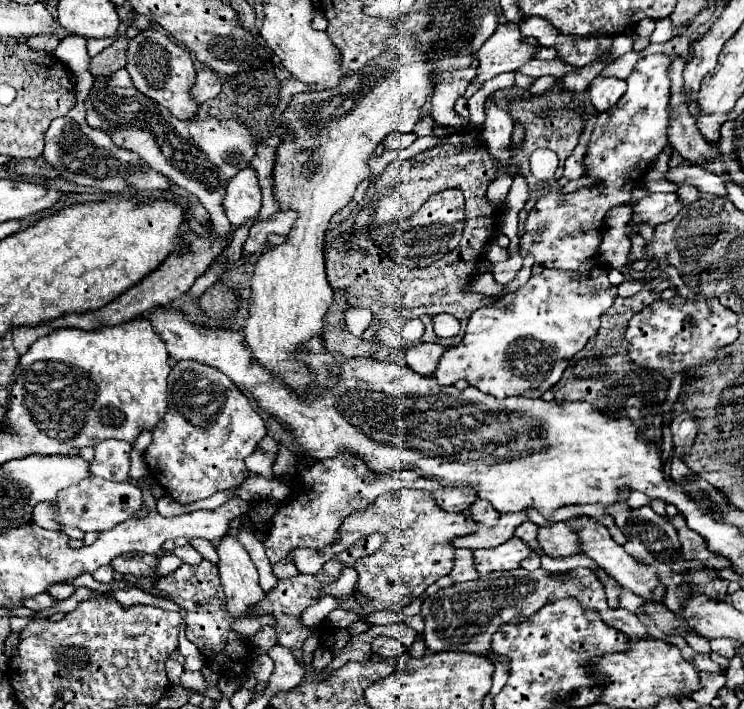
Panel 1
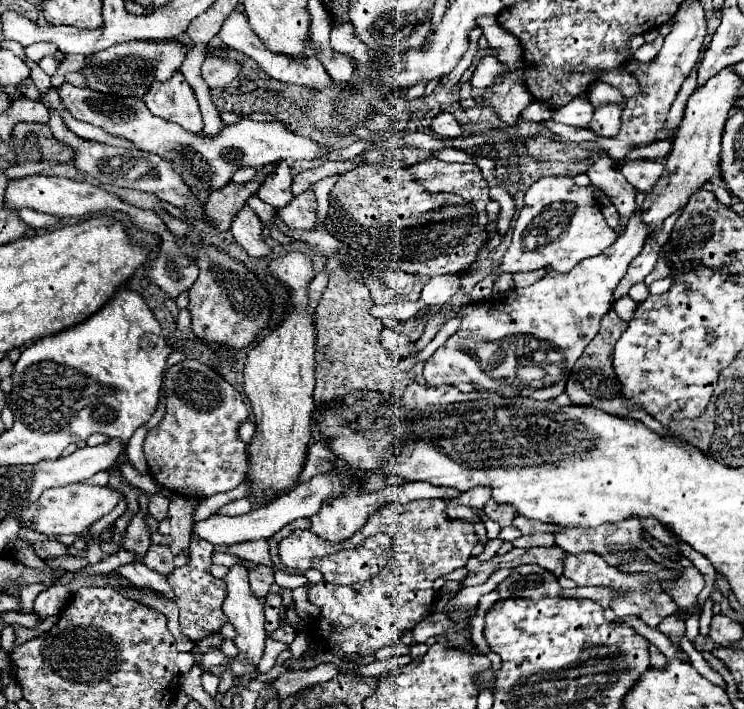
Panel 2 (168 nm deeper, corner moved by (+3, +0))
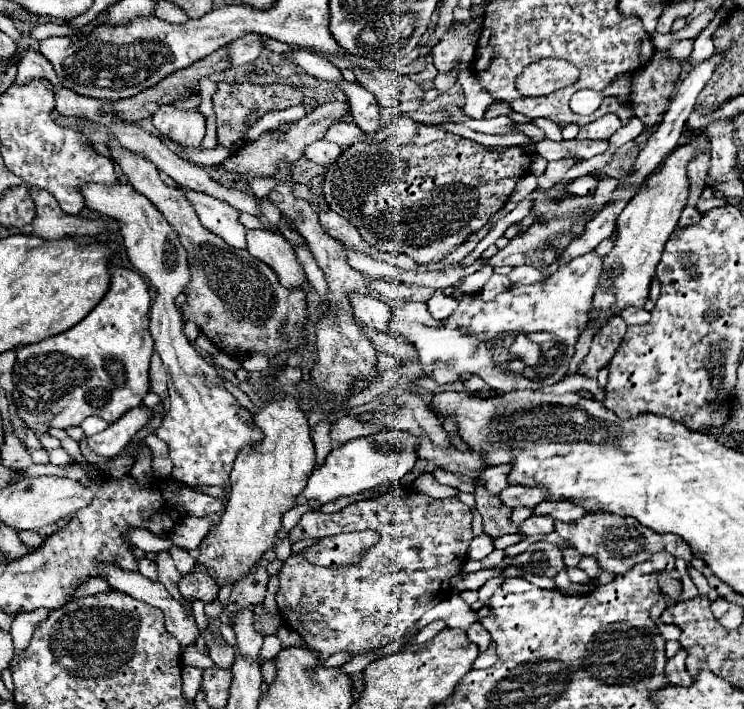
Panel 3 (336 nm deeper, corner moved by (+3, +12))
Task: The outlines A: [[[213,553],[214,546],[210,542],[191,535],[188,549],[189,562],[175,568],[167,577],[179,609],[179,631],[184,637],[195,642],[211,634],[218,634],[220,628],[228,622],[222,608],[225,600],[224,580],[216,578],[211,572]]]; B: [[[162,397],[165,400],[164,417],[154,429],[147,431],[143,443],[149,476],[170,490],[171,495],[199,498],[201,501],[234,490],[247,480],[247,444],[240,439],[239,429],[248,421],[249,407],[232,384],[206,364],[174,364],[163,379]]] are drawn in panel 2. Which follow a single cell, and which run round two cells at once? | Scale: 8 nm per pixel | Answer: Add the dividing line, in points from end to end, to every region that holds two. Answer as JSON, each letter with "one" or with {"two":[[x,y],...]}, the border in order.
{"A":"one","B":"one"}

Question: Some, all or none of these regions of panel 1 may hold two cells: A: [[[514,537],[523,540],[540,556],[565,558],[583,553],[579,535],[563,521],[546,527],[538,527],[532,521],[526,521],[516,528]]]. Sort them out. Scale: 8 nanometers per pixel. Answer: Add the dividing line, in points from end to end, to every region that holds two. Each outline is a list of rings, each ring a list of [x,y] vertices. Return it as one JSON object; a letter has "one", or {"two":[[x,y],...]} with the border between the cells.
{"A":{"two":[[538,527],[536,540],[544,554]]}}

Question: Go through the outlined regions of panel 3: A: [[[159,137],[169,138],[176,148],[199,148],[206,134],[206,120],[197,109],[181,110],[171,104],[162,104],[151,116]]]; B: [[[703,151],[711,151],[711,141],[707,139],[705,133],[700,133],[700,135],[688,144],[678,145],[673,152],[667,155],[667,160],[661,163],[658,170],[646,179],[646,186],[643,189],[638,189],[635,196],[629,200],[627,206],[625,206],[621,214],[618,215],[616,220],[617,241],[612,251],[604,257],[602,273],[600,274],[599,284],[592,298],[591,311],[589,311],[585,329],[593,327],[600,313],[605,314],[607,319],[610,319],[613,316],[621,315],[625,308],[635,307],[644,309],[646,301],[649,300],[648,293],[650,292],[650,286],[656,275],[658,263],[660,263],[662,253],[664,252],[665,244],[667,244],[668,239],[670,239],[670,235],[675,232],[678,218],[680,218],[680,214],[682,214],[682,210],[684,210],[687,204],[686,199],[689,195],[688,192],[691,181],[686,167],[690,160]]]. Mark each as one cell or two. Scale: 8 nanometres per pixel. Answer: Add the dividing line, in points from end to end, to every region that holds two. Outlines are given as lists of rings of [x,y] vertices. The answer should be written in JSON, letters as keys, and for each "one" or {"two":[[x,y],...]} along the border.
{"A":"one","B":"one"}

